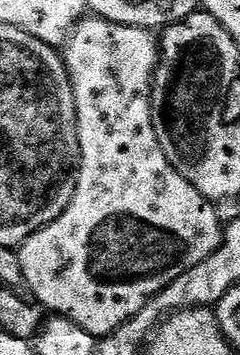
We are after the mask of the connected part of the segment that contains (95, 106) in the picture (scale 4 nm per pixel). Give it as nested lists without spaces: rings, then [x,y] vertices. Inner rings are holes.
[[[84,19],[75,27],[75,32],[67,38],[65,48],[61,56],[67,65],[67,74],[73,83],[73,95],[77,103],[77,135],[79,136],[79,178],[77,187],[73,191],[73,199],[69,207],[53,223],[41,227],[29,239],[25,239],[22,245],[18,246],[19,269],[21,280],[24,285],[28,285],[33,291],[33,295],[39,300],[48,314],[68,317],[77,327],[89,331],[96,339],[108,337],[114,329],[121,327],[141,307],[145,307],[151,302],[152,297],[156,297],[169,283],[173,283],[185,271],[197,267],[213,251],[219,248],[219,243],[223,239],[224,226],[219,225],[219,213],[214,204],[197,191],[197,187],[190,185],[187,180],[172,167],[161,143],[157,139],[157,131],[153,127],[153,115],[151,114],[151,83],[155,79],[155,68],[159,65],[159,42],[156,34],[150,29],[138,29],[132,25],[118,25],[112,21],[102,19]]]

